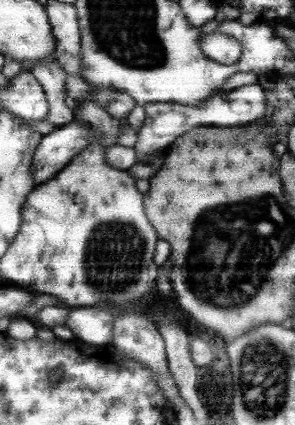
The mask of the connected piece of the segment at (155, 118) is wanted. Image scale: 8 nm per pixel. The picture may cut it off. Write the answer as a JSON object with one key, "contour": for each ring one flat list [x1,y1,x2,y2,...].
{"contour":[[259,83,244,85,232,91,221,90,217,95,205,101,201,107,171,103,153,103,143,106,145,107,146,119,138,131,139,138,133,147,136,152,137,163,144,163,156,151,166,152,177,137,192,128,200,126,238,128,261,120,269,111,268,93]]}

